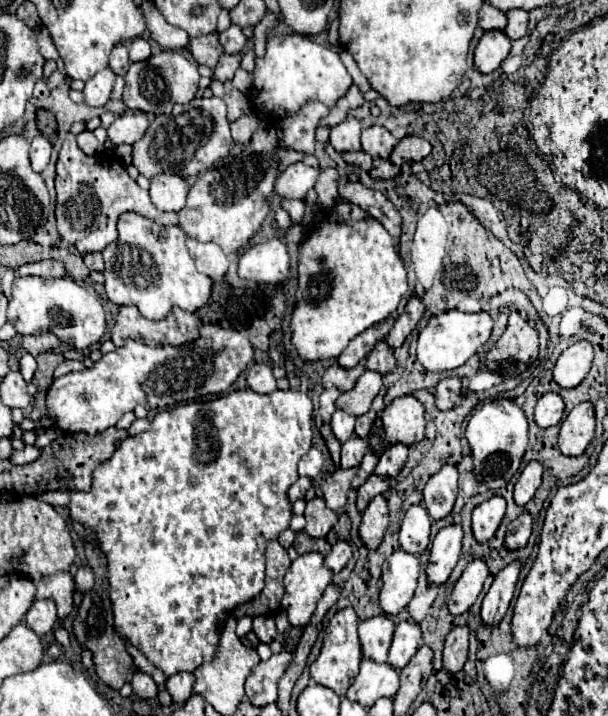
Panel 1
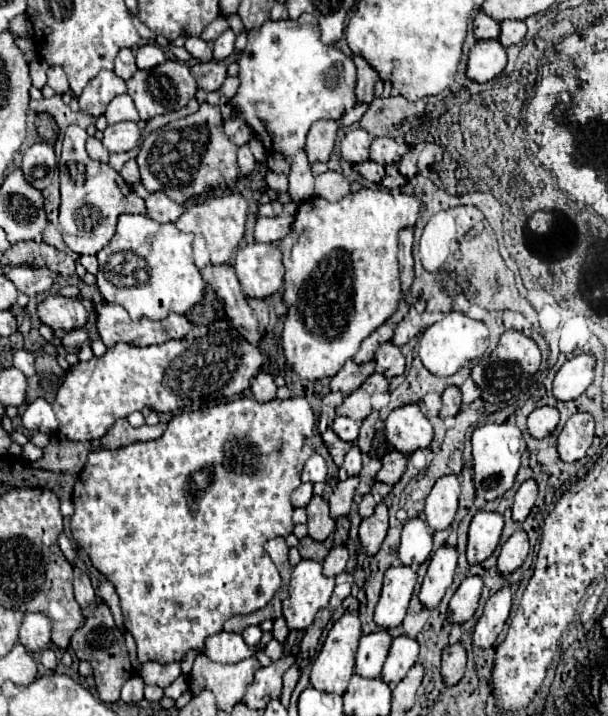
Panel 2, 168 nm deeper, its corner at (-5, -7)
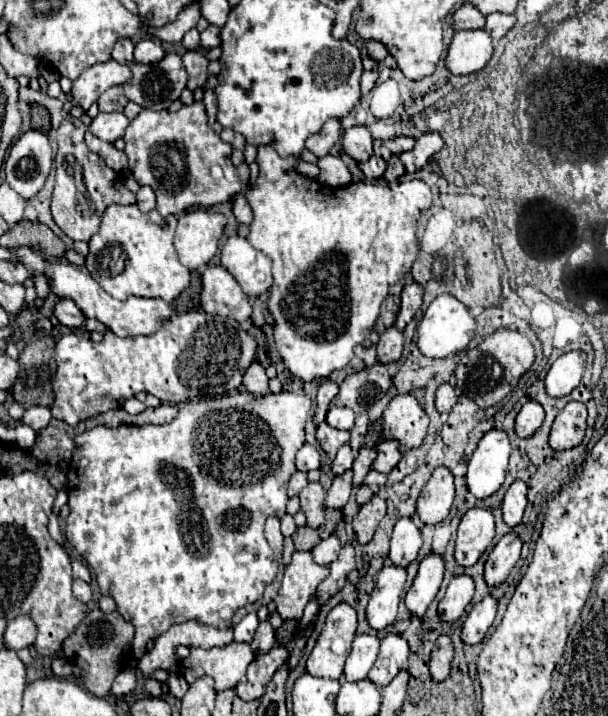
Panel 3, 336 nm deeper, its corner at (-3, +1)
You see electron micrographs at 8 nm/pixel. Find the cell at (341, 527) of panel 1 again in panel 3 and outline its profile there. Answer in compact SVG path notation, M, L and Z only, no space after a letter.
M326 509L326 523L324 523L324 531L330 535L330 533L334 533L334 529L336 529L336 525L342 521L342 511L338 511L338 509Z

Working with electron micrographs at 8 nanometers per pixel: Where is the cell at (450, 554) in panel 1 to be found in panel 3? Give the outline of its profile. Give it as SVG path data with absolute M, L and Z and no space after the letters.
M428 555L420 561L418 575L404 599L410 615L422 617L426 613L428 605L432 603L432 599L440 589L442 577L444 577L444 559L440 555Z

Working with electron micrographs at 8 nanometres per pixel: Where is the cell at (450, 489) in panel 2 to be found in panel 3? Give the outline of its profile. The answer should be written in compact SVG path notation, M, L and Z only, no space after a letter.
M438 467L418 497L416 513L422 523L440 523L448 517L454 501L454 479L446 467Z

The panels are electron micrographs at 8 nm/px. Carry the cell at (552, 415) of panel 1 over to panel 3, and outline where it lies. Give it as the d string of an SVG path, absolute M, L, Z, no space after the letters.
M528 401L520 413L516 415L516 423L514 423L514 429L516 429L516 435L518 437L530 437L544 421L544 409L540 407L540 403L534 403L534 401Z

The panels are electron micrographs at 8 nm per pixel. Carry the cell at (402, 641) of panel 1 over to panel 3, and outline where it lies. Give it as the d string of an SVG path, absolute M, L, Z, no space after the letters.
M388 633L380 643L380 653L368 673L368 679L378 687L388 685L398 675L398 671L406 667L408 653L408 643L400 635Z

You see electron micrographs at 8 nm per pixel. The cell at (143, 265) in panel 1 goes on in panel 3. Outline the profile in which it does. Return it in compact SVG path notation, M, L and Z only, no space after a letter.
M110 205L102 215L98 233L88 243L90 253L86 255L86 269L106 293L110 293L120 301L124 301L128 295L136 295L136 297L160 297L170 303L190 285L190 271L178 261L174 251L172 243L174 231L176 231L174 215L162 217L156 209L150 213L142 213L138 205Z

